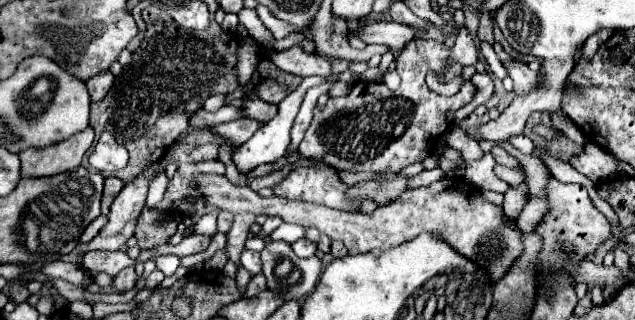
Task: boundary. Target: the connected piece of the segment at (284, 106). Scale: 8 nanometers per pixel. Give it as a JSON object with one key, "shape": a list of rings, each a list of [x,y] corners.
{"shape":[[[334,60],[334,62],[332,62],[332,74],[330,74],[328,78],[322,78],[322,76],[308,76],[308,78],[304,78],[302,84],[300,84],[294,92],[290,92],[290,94],[278,104],[276,116],[274,116],[270,122],[266,122],[260,130],[256,130],[256,134],[254,134],[248,142],[244,142],[242,146],[238,146],[238,148],[234,150],[232,160],[234,160],[236,168],[238,168],[238,172],[246,176],[246,174],[250,174],[256,166],[268,164],[268,162],[274,162],[276,158],[280,158],[280,156],[286,152],[286,146],[290,144],[290,128],[292,128],[292,122],[294,122],[294,118],[296,118],[296,114],[298,114],[298,110],[300,110],[300,104],[302,104],[302,100],[304,100],[306,90],[312,88],[312,86],[330,82],[330,80],[338,80],[338,76],[340,76],[344,70],[348,70],[350,64],[352,64],[352,62],[348,62],[348,60]]]}

